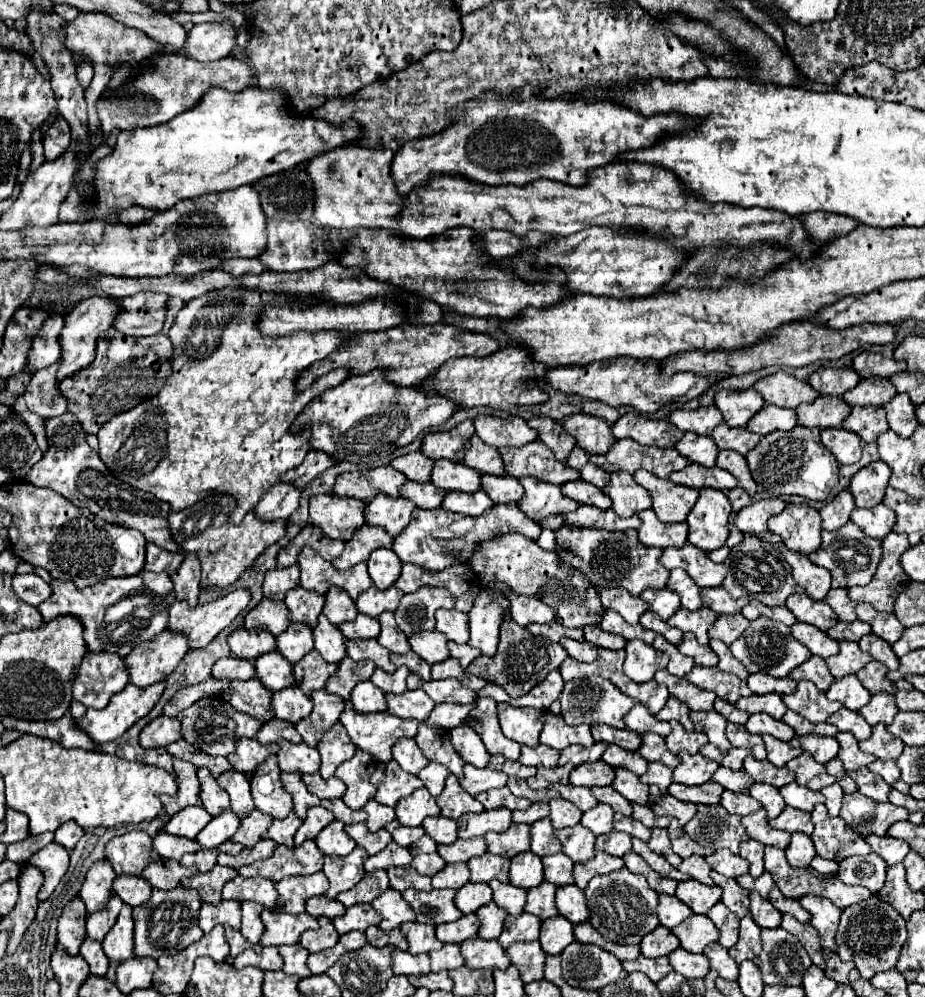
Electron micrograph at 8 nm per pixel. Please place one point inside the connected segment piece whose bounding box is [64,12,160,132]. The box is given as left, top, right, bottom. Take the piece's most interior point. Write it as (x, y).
(98, 36)

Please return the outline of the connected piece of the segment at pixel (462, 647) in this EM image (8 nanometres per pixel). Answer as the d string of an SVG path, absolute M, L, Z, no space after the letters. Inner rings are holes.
M448 642L448 650L450 650L450 656L456 658L460 662L462 668L466 668L474 658L480 656L480 650L468 646L468 644L456 644L456 642Z

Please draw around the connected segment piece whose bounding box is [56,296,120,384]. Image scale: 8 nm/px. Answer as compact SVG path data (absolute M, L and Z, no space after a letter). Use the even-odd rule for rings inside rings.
M92 296L84 302L80 302L78 306L74 306L66 318L64 318L64 328L60 332L60 348L62 348L62 356L60 356L60 368L56 372L56 384L60 384L66 376L72 376L74 372L86 368L92 358L94 358L94 350L96 350L96 340L100 336L100 332L106 332L112 328L114 322L114 314L120 308L114 304L114 300L110 298L100 298L100 296Z

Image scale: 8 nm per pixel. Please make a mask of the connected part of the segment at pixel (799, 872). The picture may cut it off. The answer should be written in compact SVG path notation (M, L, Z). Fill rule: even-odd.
M766 846L766 854L764 854L764 866L766 870L772 874L776 886L780 888L780 892L788 898L802 898L806 894L816 894L816 896L824 896L828 898L832 904L836 904L840 910L844 910L846 906L852 906L852 904L858 904L858 902L864 902L872 896L872 892L864 886L848 886L844 882L840 882L838 876L834 874L820 874L812 868L794 868L788 864L784 852L780 848L772 848L772 846Z

